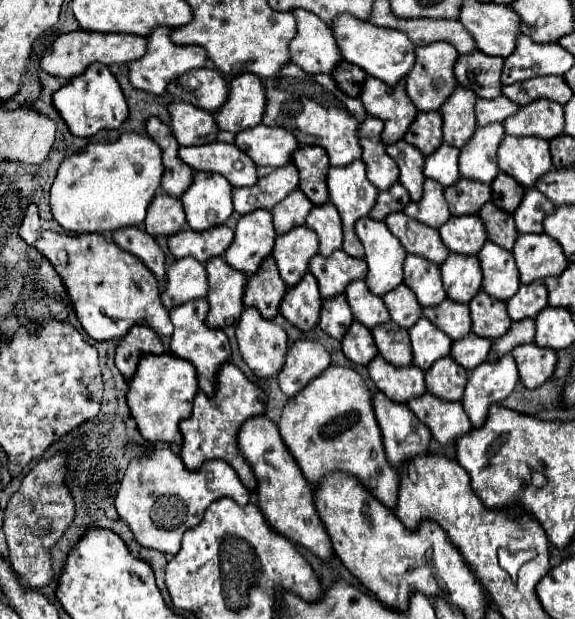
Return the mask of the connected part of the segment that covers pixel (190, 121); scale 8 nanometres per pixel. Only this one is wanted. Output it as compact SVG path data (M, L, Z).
M185 102L169 104L169 112L173 134L181 146L209 144L217 140L219 126L213 114Z

